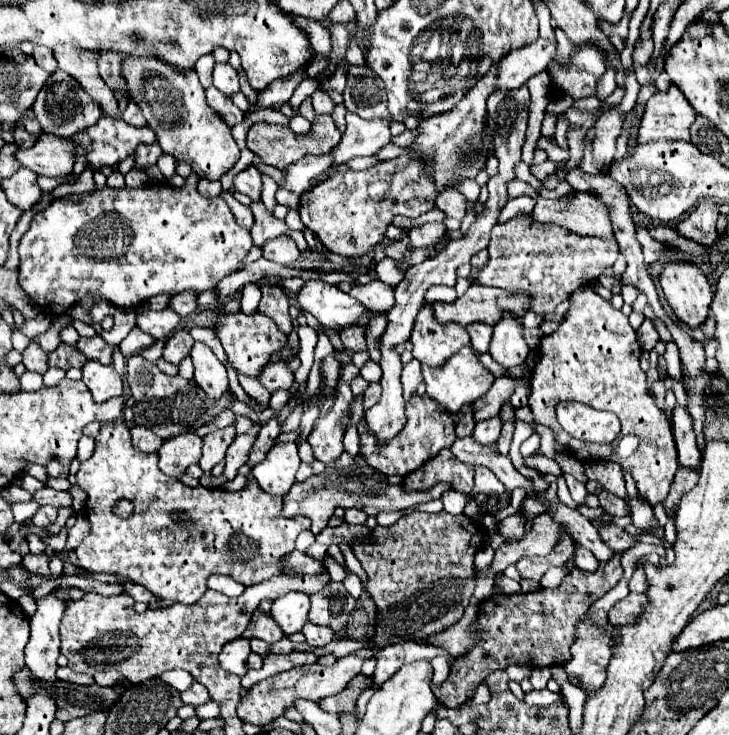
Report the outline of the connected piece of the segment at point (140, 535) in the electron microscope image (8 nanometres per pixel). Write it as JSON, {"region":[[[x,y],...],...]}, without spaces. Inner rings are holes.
{"region":[[[115,421],[115,423],[103,423],[101,425],[101,433],[95,437],[95,451],[89,459],[81,461],[81,467],[77,471],[77,485],[87,493],[87,519],[91,521],[91,533],[83,539],[83,543],[75,549],[75,555],[79,559],[79,565],[93,571],[93,573],[111,573],[111,575],[119,575],[119,577],[125,577],[127,581],[131,583],[139,583],[143,587],[147,587],[155,597],[159,599],[173,599],[177,603],[195,603],[207,589],[207,577],[213,575],[213,573],[223,573],[223,575],[231,575],[235,581],[243,583],[245,587],[249,585],[255,585],[255,583],[261,583],[277,573],[293,573],[289,567],[285,567],[281,563],[283,555],[291,553],[295,549],[295,537],[303,531],[303,529],[309,529],[311,521],[307,517],[283,517],[281,515],[281,507],[283,507],[283,499],[281,497],[271,497],[269,493],[263,493],[263,489],[259,489],[259,485],[255,485],[255,479],[249,479],[249,485],[243,489],[243,491],[223,491],[223,489],[207,489],[207,487],[187,487],[183,485],[181,481],[177,479],[171,479],[167,475],[163,475],[163,471],[157,467],[159,463],[159,455],[157,453],[143,453],[139,449],[135,449],[131,445],[131,435],[129,435],[129,429],[123,421]],[[119,499],[133,499],[133,505],[135,505],[135,511],[129,519],[119,519],[117,515],[111,513],[111,507],[115,501]]]}

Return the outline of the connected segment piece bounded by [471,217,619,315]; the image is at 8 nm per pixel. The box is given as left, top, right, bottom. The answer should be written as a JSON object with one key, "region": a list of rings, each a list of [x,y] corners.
{"region":[[[513,217],[495,225],[487,250],[488,263],[477,271],[471,283],[509,289],[511,293],[521,289],[533,297],[531,309],[547,315],[555,313],[557,305],[563,303],[575,289],[593,285],[603,269],[611,267],[619,255],[615,241],[581,237],[565,227],[539,223],[529,217]]]}

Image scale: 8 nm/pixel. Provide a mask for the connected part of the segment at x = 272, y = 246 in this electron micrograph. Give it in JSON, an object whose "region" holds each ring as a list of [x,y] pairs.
{"region":[[[289,235],[275,237],[275,239],[267,241],[267,245],[263,245],[263,257],[269,261],[275,261],[275,263],[281,263],[281,265],[291,265],[297,261],[299,249]]]}

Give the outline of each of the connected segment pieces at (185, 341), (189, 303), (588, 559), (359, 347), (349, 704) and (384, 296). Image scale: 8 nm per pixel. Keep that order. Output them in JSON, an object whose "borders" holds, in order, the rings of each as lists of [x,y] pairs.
{"borders":[[[[179,329],[167,339],[167,345],[165,345],[165,351],[163,351],[163,359],[173,363],[173,365],[179,365],[179,361],[189,355],[191,345],[193,345],[193,339],[191,339],[189,331],[187,329]]],[[[177,293],[177,295],[173,295],[169,299],[169,309],[179,313],[181,317],[185,317],[185,315],[189,315],[197,307],[195,297],[197,297],[195,293]]],[[[581,545],[575,547],[575,565],[583,571],[595,571],[595,567],[599,565],[599,561],[595,561],[595,555],[587,549],[583,549]]],[[[353,325],[353,327],[343,329],[339,335],[341,335],[341,339],[343,339],[343,341],[347,341],[347,349],[349,349],[349,351],[363,351],[363,349],[367,349],[365,327]]],[[[357,675],[357,677],[353,677],[351,683],[347,683],[347,687],[341,693],[337,693],[333,697],[327,697],[327,699],[321,699],[319,705],[327,713],[337,713],[337,715],[345,713],[345,711],[351,711],[355,707],[355,703],[357,703],[357,697],[367,687],[371,687],[371,677]]],[[[373,279],[365,285],[353,285],[353,289],[349,291],[351,297],[355,297],[359,303],[363,303],[369,311],[389,311],[391,305],[395,305],[395,297],[393,297],[393,287]]]]}

